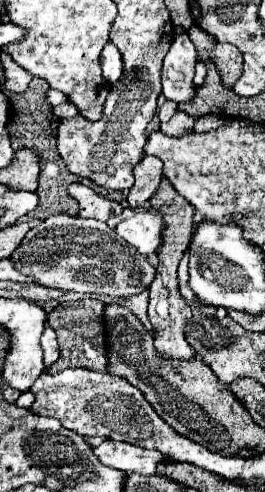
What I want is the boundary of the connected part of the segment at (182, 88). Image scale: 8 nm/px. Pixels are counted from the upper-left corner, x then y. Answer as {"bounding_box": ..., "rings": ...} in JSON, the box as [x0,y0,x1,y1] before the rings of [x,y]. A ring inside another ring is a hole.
{"bounding_box":[162,33,198,101],"rings":[[[186,33],[176,35],[162,67],[162,95],[170,101],[186,101],[194,95],[194,65],[198,53]]]}

